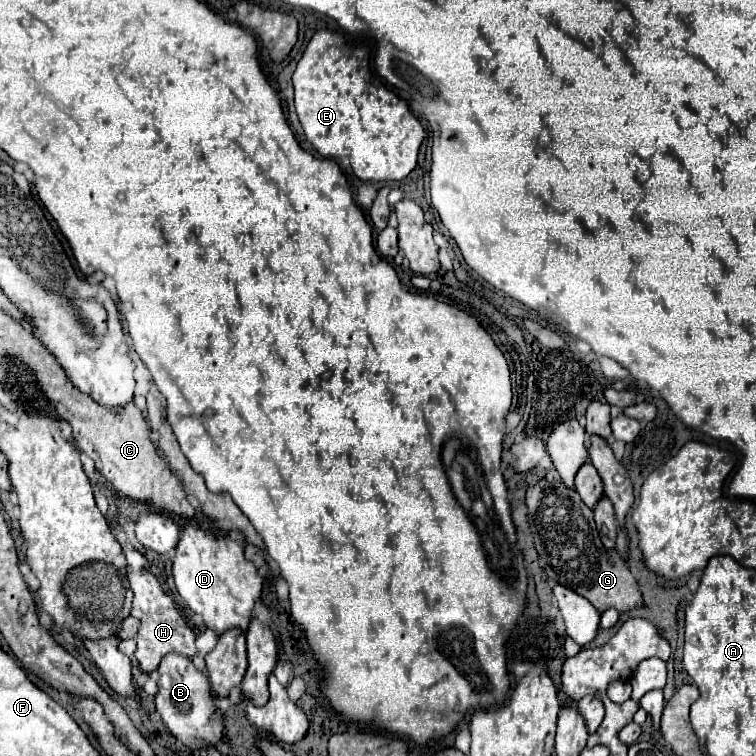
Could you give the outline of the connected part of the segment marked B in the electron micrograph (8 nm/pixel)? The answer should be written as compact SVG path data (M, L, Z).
M166 655L158 667L158 695L156 709L170 731L178 741L192 749L216 749L226 737L224 719L214 721L214 713L218 711L214 705L214 695L210 691L208 679L194 667L194 663L182 655Z

